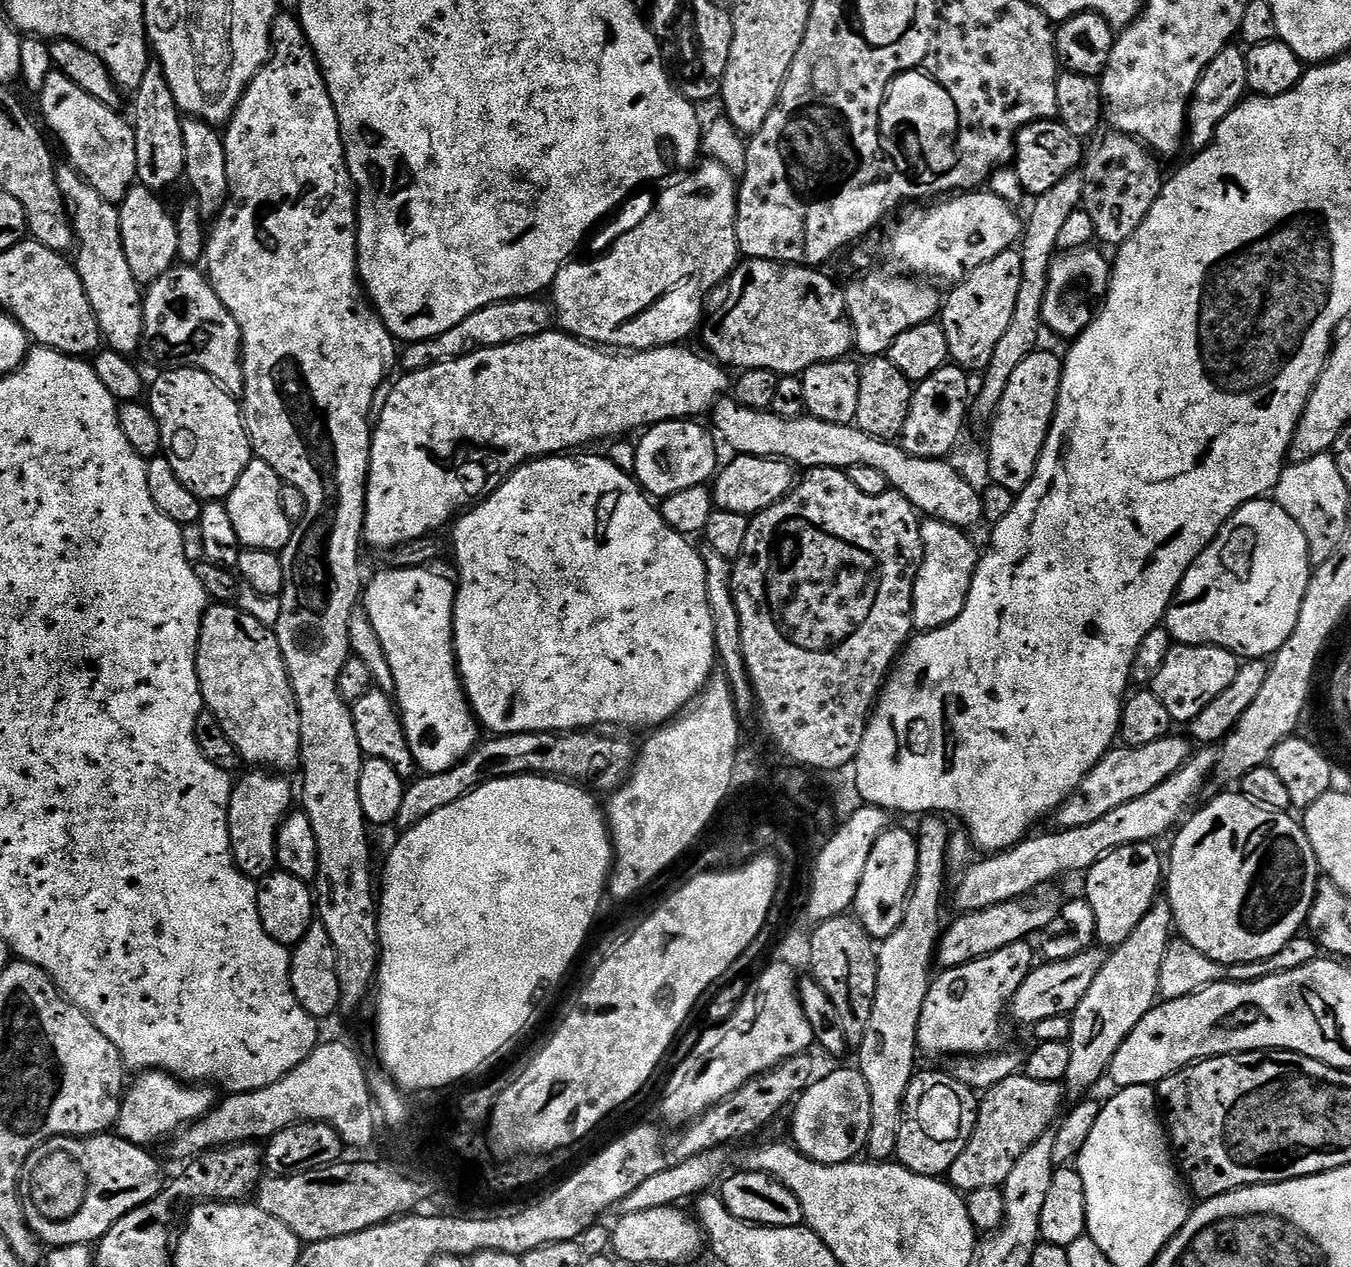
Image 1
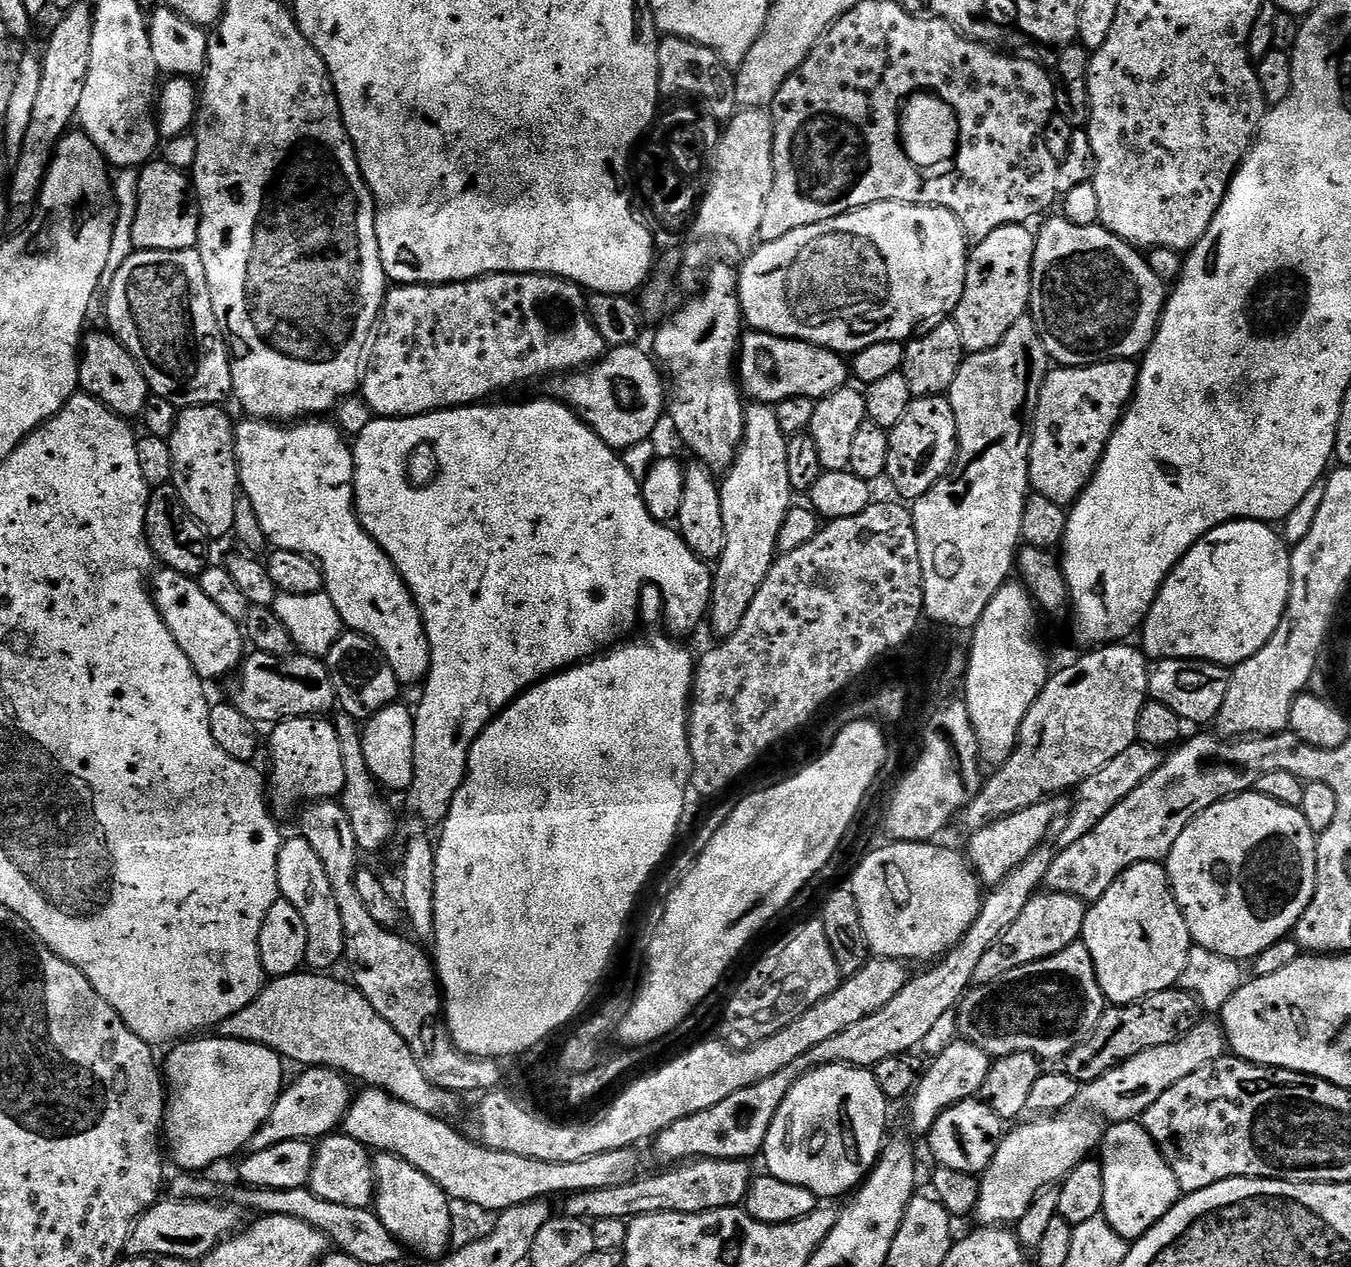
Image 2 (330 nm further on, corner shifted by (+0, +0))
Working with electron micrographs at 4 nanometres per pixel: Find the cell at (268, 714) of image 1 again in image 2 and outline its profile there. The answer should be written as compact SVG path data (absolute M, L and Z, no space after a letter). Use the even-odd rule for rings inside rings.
M161 567L151 573L150 591L156 609L162 614L170 634L174 634L174 642L182 646L182 654L190 658L201 680L211 682L219 676L231 677L239 669L246 655L246 637L241 625L202 594L199 579Z

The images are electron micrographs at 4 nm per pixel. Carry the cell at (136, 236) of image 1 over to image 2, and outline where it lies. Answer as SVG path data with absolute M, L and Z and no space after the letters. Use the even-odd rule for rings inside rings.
M163 158L153 159L139 169L140 181L136 184L136 217L130 220L132 225L132 248L146 252L177 252L187 248L196 248L200 243L200 201L196 199L195 191L192 187L191 179L181 169L167 164Z

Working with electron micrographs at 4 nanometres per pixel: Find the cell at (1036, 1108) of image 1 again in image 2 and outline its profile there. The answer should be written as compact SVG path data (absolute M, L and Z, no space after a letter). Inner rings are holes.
M1201 1019L1200 1023L1195 1024L1182 1038L1178 1038L1166 1046L1154 1046L1154 1050L1142 1050L1142 1054L1134 1054L1134 1058L1126 1058L1120 1064L1115 1064L1109 1072L1102 1074L1102 1078L1094 1078L1089 1084L1083 1085L1080 1090L1079 1103L1081 1105L1089 1104L1093 1108L1089 1109L1097 1117L1103 1118L1105 1121L1108 1119L1108 1122L1136 1120L1143 1117L1144 1112L1150 1110L1150 1106L1154 1106L1154 1102L1158 1102L1158 1098L1162 1098L1162 1094L1166 1094L1166 1090L1170 1090L1170 1086L1174 1086L1174 1082L1182 1082L1182 1078L1194 1074L1194 1070L1202 1070L1202 1066L1215 1060L1221 1060L1225 1054L1224 1029L1215 1019Z

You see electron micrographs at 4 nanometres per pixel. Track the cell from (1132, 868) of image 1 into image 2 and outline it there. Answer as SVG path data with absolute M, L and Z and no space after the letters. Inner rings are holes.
M1151 860L1127 868L1113 882L1110 890L1102 894L1084 913L1082 943L1090 950L1098 986L1109 1005L1132 1004L1150 994L1158 994L1179 985L1180 976L1186 970L1186 958L1194 946L1186 918L1172 892L1168 870L1163 863Z

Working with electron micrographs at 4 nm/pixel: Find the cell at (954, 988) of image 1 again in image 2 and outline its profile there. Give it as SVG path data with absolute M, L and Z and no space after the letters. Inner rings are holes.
M1044 890L1034 895L1026 902L1026 908L1018 915L1018 920L1006 929L983 954L974 972L975 983L993 984L1012 968L1045 960L1066 950L1066 946L1077 943L1084 931L1085 911L1085 901L1070 894Z

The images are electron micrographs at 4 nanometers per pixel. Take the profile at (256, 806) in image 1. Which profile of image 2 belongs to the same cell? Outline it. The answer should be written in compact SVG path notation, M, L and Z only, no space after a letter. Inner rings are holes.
M293 716L281 720L271 729L272 737L267 737L266 752L272 755L272 780L270 776L270 804L277 813L299 809L317 800L339 797L346 786L346 769L342 766L342 746L338 746L336 725L331 719L315 716Z

